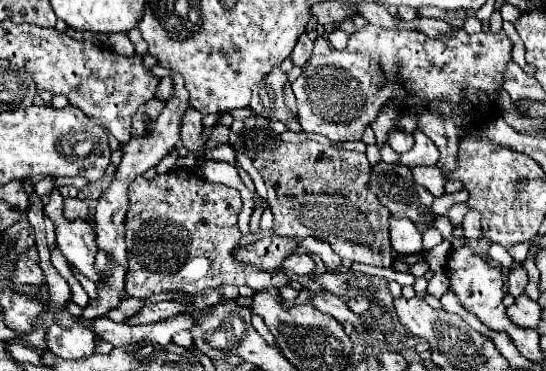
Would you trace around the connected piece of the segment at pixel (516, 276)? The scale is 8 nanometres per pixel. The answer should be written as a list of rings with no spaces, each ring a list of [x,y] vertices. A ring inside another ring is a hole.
[[[510,271],[510,277],[508,277],[508,293],[514,295],[514,297],[518,297],[524,291],[526,283],[528,283],[526,271]]]

